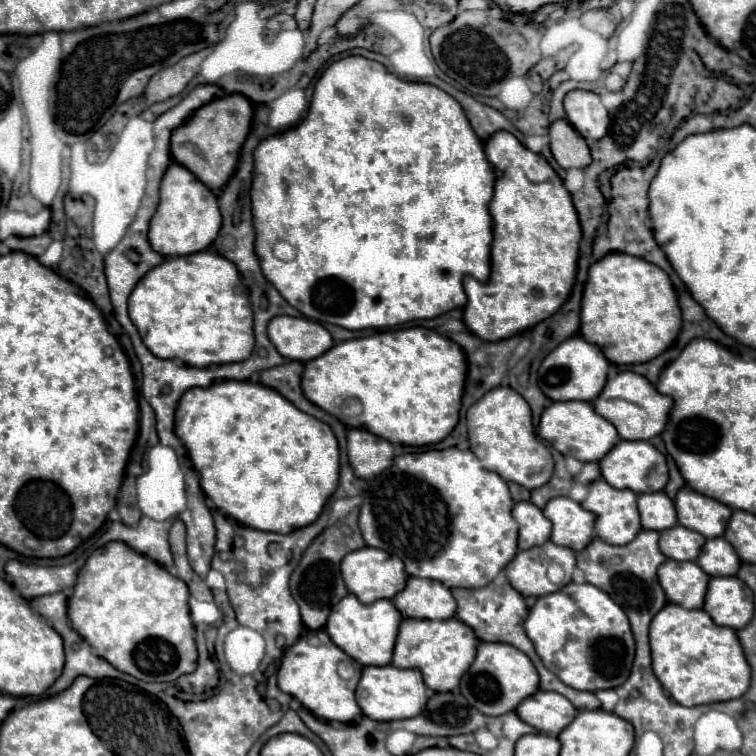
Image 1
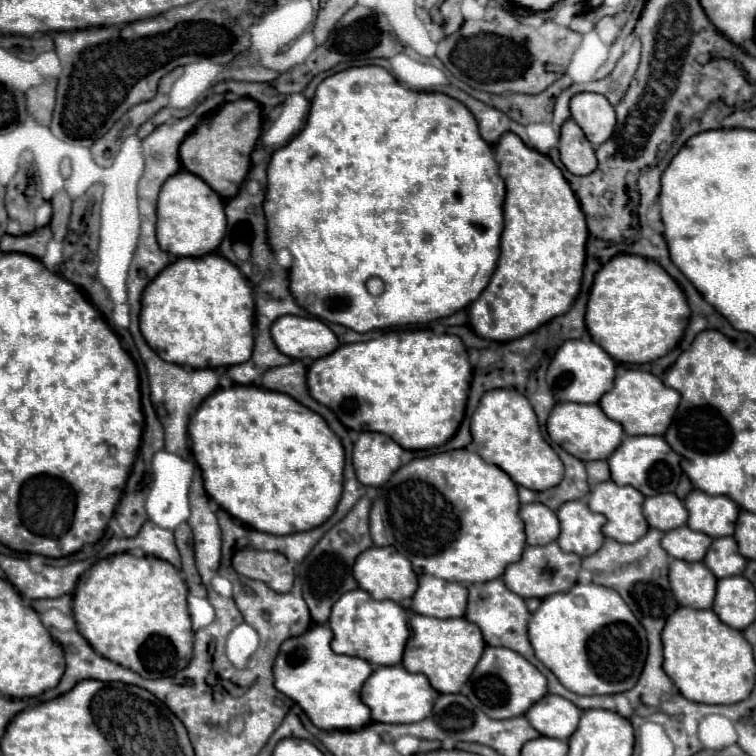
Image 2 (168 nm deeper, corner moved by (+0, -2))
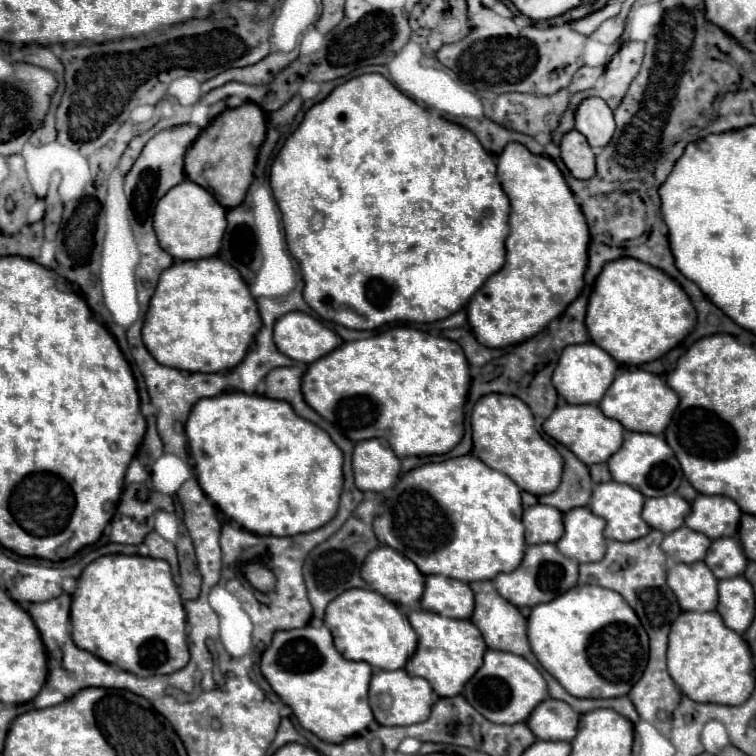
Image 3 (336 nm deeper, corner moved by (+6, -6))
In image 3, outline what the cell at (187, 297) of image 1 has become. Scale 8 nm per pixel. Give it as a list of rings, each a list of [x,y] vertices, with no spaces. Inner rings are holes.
[[[218,256],[176,262],[164,274],[160,274],[160,282],[150,300],[150,308],[144,320],[142,338],[148,352],[164,366],[172,366],[186,372],[224,372],[234,368],[246,356],[256,332],[260,330],[262,320],[258,314],[256,300],[252,298],[244,278],[234,266],[228,266]]]

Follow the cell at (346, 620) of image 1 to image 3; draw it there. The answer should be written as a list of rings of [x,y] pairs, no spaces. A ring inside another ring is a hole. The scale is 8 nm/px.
[[[346,590],[344,594],[336,596],[328,604],[324,624],[330,628],[336,650],[344,658],[362,660],[380,670],[404,668],[408,658],[412,658],[416,652],[416,632],[412,630],[408,618],[404,620],[396,606],[374,590]]]

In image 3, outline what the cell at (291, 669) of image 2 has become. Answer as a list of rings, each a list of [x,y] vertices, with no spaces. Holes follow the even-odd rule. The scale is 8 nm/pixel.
[[[308,624],[296,630],[278,630],[262,654],[260,670],[272,690],[292,708],[300,726],[324,742],[344,742],[344,738],[366,730],[374,720],[368,704],[372,666],[368,662],[344,660],[334,648],[326,626]]]

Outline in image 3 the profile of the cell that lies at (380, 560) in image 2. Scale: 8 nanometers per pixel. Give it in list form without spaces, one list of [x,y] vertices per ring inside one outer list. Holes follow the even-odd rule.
[[[380,546],[368,554],[362,578],[370,590],[380,592],[396,604],[418,604],[424,594],[424,574],[420,574],[412,560],[390,546]]]

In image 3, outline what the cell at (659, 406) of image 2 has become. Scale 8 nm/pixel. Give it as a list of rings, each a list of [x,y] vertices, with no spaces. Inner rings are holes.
[[[640,368],[622,370],[608,388],[608,394],[604,394],[600,402],[600,410],[608,418],[616,418],[626,430],[648,432],[648,434],[664,434],[676,406],[678,406],[678,394],[672,388],[668,388],[656,374]]]

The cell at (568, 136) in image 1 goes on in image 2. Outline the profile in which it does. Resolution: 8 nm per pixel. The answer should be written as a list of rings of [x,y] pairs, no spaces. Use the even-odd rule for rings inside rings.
[[[566,120],[562,124],[560,134],[560,160],[562,164],[576,176],[584,176],[596,170],[594,146],[586,140],[584,132],[574,120]]]

